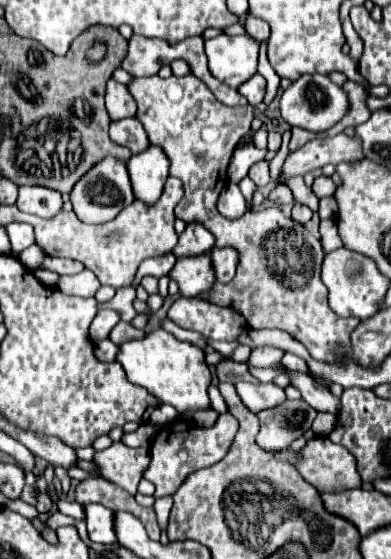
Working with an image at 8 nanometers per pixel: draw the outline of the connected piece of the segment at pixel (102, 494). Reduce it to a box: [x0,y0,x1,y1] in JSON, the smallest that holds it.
[75,478,159,540]

